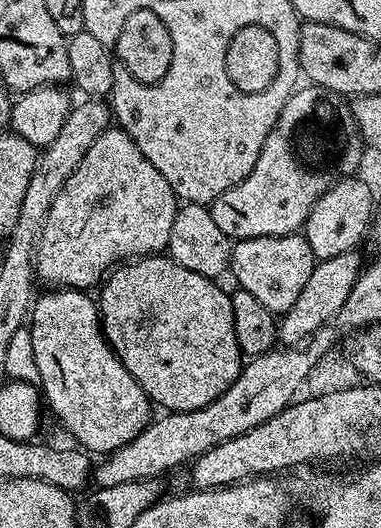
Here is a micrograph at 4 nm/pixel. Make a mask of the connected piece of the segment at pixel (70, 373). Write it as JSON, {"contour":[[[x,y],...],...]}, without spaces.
{"contour":[[[48,289],[30,308],[30,330],[34,341],[34,361],[38,361],[38,387],[43,402],[60,418],[60,423],[77,439],[83,450],[103,457],[122,445],[134,441],[154,415],[147,393],[130,377],[126,365],[112,351],[100,326],[100,309],[91,294],[80,289]]]}

